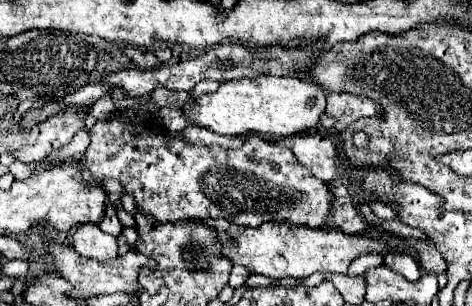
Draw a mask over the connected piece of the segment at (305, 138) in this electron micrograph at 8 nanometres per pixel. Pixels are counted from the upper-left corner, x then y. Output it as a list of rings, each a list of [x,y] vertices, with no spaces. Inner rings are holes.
[[[296,134],[278,140],[278,144],[288,146],[296,162],[302,164],[312,172],[312,176],[330,182],[338,178],[340,166],[338,166],[338,154],[336,154],[336,144],[330,138],[322,136],[312,136],[312,134]]]

